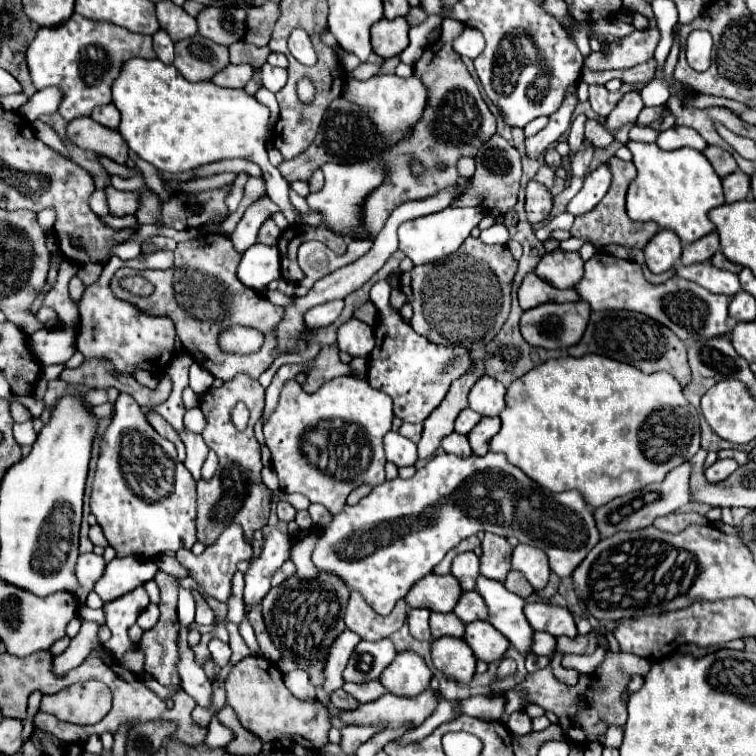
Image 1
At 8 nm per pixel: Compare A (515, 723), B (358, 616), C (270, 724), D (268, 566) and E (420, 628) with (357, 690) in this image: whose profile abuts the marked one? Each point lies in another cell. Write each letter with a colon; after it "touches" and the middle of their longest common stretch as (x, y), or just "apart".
A: apart
B: apart
C: apart
D: apart
E: apart

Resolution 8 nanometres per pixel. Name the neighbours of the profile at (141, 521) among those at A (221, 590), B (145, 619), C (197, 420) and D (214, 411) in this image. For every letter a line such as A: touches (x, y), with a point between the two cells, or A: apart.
A: touches (182, 548)
B: apart
C: apart
D: touches (195, 511)

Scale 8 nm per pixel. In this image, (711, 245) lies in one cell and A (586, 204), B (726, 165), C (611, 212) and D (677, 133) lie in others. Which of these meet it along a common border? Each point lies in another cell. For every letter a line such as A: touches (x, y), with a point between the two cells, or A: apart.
A: apart
B: apart
C: apart
D: apart

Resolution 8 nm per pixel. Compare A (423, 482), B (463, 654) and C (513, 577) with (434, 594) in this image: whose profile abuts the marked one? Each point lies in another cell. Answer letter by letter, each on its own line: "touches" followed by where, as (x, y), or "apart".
A: touches (417, 581)
B: apart
C: apart

